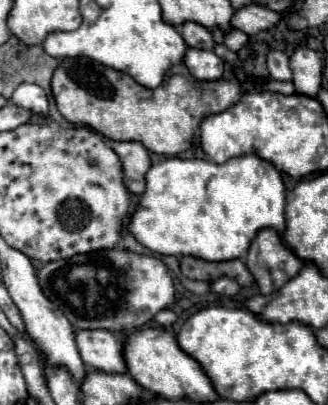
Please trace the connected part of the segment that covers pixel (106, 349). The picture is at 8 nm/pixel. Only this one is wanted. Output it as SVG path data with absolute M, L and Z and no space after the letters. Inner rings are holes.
M104 329L96 331L76 331L78 351L88 369L104 373L128 373L124 361L124 339Z

